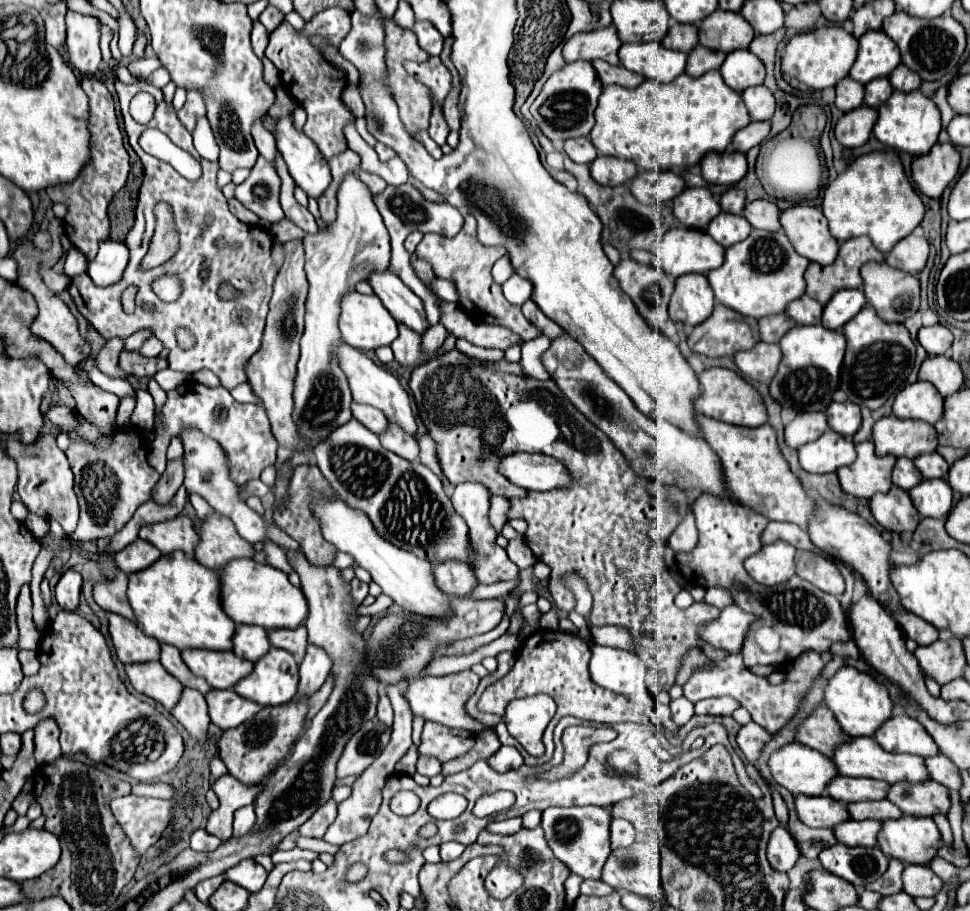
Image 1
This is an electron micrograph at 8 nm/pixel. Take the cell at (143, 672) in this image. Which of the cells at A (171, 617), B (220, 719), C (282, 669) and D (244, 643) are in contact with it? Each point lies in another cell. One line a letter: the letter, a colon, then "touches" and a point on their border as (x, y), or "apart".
A: apart
B: apart
C: apart
D: apart

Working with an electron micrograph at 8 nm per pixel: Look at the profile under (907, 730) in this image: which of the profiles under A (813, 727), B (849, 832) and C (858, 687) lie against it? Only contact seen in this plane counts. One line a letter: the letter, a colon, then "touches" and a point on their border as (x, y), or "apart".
A: apart
B: apart
C: touches (884, 721)

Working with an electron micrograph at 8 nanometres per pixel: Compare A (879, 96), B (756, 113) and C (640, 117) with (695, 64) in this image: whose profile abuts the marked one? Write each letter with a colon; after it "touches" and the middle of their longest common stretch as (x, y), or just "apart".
A: apart
B: apart
C: touches (700, 75)

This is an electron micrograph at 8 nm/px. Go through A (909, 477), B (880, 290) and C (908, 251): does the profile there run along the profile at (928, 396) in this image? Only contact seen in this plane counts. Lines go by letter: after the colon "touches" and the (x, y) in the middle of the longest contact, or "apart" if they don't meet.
A: apart
B: apart
C: apart

